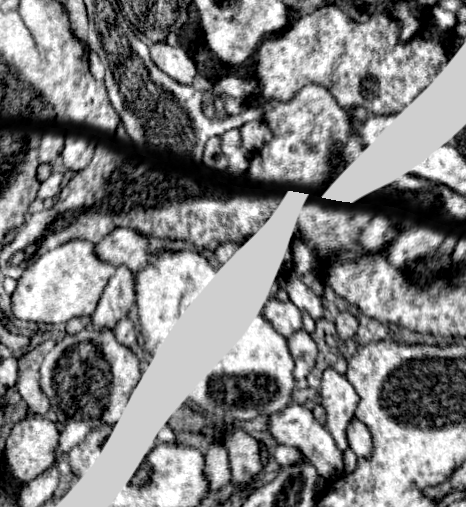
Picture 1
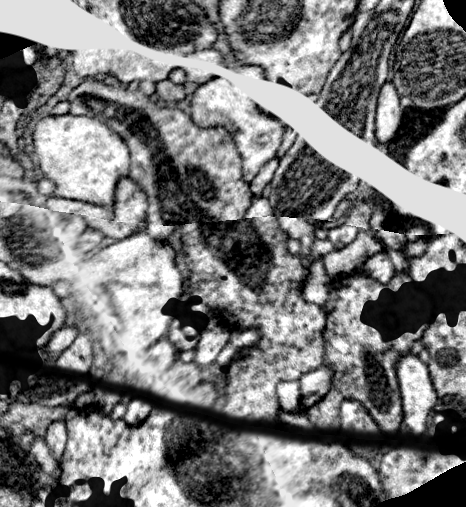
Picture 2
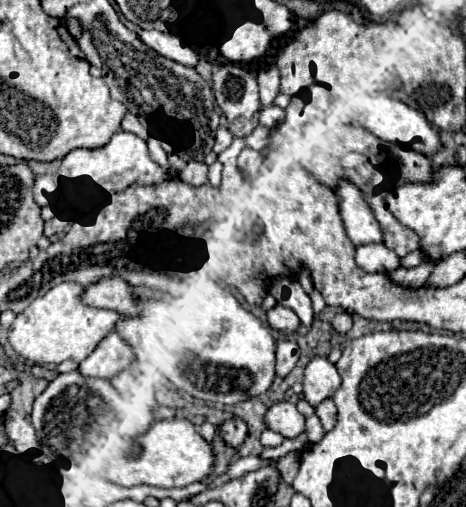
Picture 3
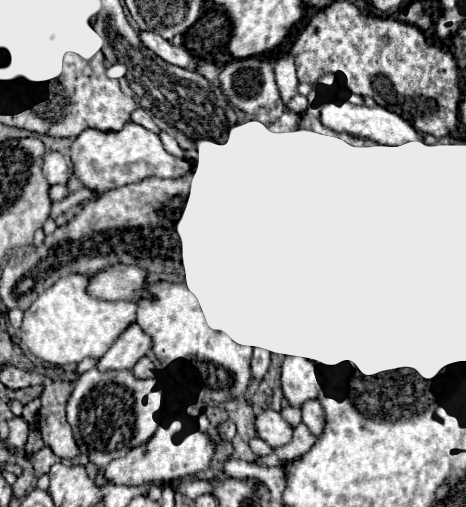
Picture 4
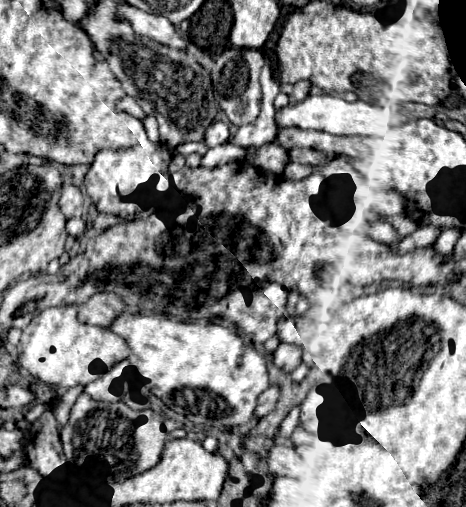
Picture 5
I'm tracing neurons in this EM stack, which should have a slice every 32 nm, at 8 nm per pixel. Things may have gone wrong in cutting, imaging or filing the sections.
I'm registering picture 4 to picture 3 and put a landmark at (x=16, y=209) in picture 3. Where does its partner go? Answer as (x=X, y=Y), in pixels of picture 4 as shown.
(x=24, y=186)

